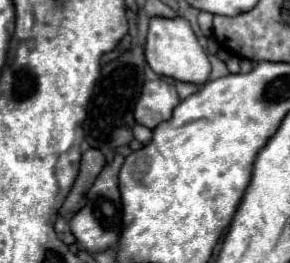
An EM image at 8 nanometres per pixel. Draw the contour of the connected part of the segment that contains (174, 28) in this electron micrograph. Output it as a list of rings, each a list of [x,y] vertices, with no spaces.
[[[153,17],[149,21],[147,43],[145,43],[145,59],[157,75],[165,75],[165,77],[171,77],[171,79],[183,81],[183,83],[203,85],[211,73],[211,63],[207,59],[205,49],[199,45],[191,25],[181,17],[175,17],[175,19]]]

